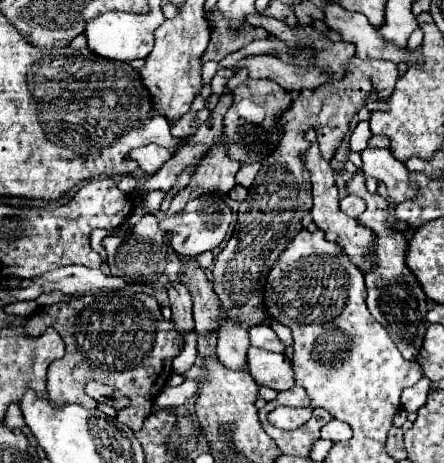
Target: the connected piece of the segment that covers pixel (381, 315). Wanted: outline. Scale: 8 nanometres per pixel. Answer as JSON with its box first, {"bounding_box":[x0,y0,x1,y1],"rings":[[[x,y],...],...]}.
{"bounding_box":[348,170,426,362],"rings":[[[360,170],[354,174],[354,180],[348,184],[348,192],[360,196],[368,204],[368,208],[364,210],[364,214],[360,216],[358,222],[376,232],[376,260],[378,260],[378,266],[372,272],[364,274],[366,288],[368,288],[368,298],[366,298],[368,310],[386,328],[386,332],[396,342],[402,356],[406,360],[414,362],[420,354],[424,334],[426,334],[426,294],[422,292],[416,276],[404,264],[404,256],[406,256],[404,252],[406,252],[408,242],[406,242],[402,232],[392,230],[388,226],[390,202],[386,198],[382,198],[380,194],[370,194],[366,190],[364,174]]]}

